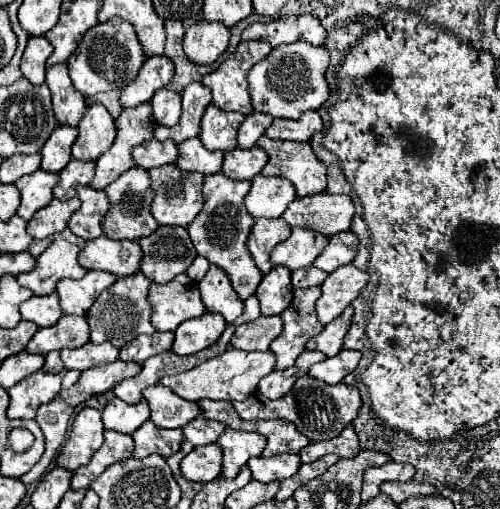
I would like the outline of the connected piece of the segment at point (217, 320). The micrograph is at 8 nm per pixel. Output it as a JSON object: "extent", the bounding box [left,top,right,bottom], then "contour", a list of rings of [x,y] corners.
{"extent":[172,312,226,356],"contour":[[[206,312],[200,318],[182,322],[174,332],[176,338],[174,338],[172,352],[180,356],[196,354],[212,346],[220,338],[224,328],[226,328],[226,320],[220,314],[212,314],[212,312]]]}

